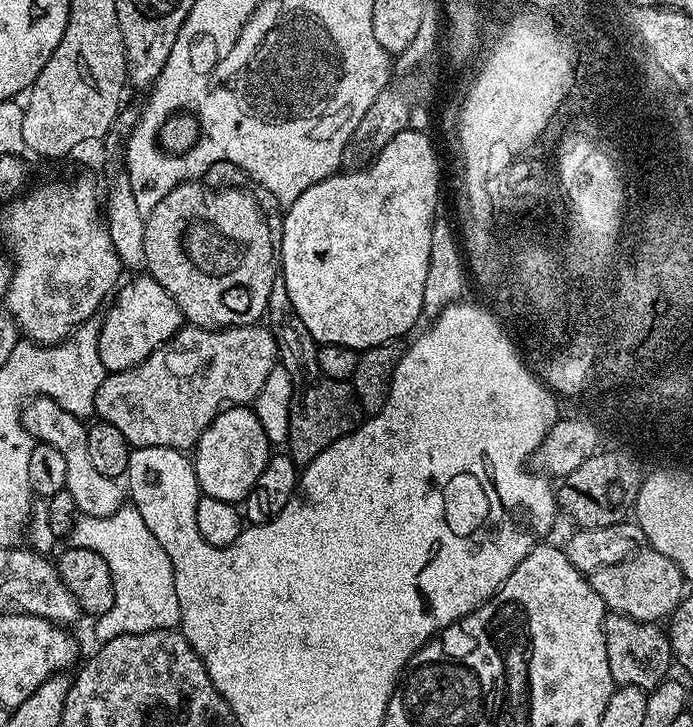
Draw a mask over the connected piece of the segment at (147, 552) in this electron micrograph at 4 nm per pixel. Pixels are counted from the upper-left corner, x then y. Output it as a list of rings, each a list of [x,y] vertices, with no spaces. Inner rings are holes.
[[[123,506],[108,517],[81,515],[72,525],[70,544],[74,548],[94,550],[102,554],[114,578],[114,606],[106,614],[95,617],[97,641],[118,638],[122,634],[146,634],[150,630],[175,629],[180,623],[178,590],[174,590],[174,570],[166,550],[150,534],[142,514],[131,506]]]

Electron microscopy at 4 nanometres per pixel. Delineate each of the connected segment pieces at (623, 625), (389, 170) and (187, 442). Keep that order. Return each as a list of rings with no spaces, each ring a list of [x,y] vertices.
[[[609,611],[604,617],[604,637],[613,685],[622,688],[638,686],[651,690],[657,688],[669,675],[668,667],[673,667],[674,664],[672,642],[665,630],[663,632],[655,623],[635,620]]]
[[[407,127],[403,132],[394,134],[390,142],[386,142],[386,146],[368,167],[337,171],[336,175],[327,176],[322,182],[310,186],[310,190],[306,190],[293,204],[287,205],[284,225],[278,236],[278,268],[286,282],[286,294],[290,294],[290,302],[294,302],[298,318],[302,318],[302,326],[306,326],[317,345],[333,344],[357,350],[382,346],[399,341],[399,336],[406,335],[422,320],[422,289],[426,286],[426,269],[430,267],[430,238],[432,225],[438,219],[436,203],[440,200],[440,160],[428,135],[427,131],[416,132]]]
[[[259,323],[237,328],[184,326],[138,366],[107,373],[98,386],[95,415],[115,426],[133,448],[192,450],[219,412],[251,405],[277,366],[276,339]]]

